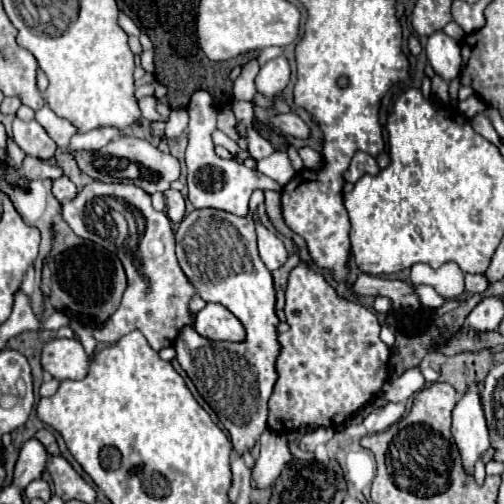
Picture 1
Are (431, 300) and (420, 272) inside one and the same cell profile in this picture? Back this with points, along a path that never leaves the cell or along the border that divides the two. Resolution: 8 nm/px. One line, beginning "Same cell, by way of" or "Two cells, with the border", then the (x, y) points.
Two cells, with the border (410, 284), (430, 285), (446, 300)

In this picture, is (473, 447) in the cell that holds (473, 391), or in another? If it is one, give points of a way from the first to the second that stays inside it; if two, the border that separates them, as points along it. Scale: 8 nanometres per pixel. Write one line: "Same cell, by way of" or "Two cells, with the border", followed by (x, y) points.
Same cell, by way of (467, 433)

